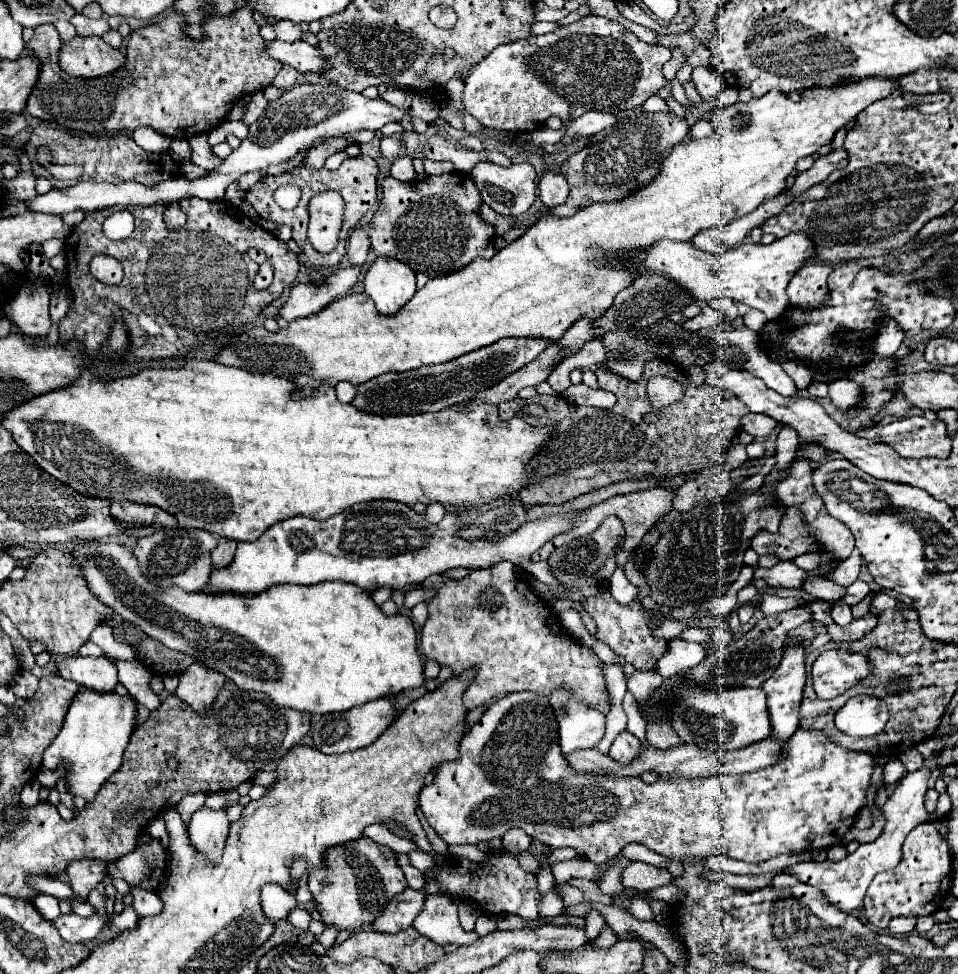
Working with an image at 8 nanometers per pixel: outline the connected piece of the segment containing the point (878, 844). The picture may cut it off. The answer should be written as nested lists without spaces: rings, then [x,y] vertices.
[[[923,766],[917,772],[907,772],[903,776],[903,780],[899,780],[895,784],[893,794],[887,798],[885,806],[881,808],[881,812],[887,820],[887,826],[875,842],[861,844],[853,854],[847,854],[843,860],[837,860],[837,862],[833,862],[829,858],[823,862],[809,860],[809,862],[801,862],[801,864],[787,868],[787,872],[797,876],[801,882],[807,882],[807,884],[819,888],[835,908],[839,908],[843,912],[851,912],[851,910],[859,908],[873,876],[885,872],[885,870],[893,870],[901,860],[901,844],[903,844],[905,836],[917,824],[929,820],[929,814],[923,806],[923,796],[927,792],[927,776],[929,776],[929,768]]]

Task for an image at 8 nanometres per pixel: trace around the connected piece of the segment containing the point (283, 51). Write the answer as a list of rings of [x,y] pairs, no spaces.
[[[271,40],[271,42],[265,42],[265,52],[273,60],[279,60],[281,64],[293,66],[297,72],[307,72],[307,70],[323,72],[327,68],[327,60],[321,56],[321,52],[317,52],[315,46],[303,40],[299,42]]]

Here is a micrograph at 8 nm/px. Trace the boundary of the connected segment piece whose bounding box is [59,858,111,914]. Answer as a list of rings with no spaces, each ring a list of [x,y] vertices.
[[[89,858],[73,860],[67,866],[67,876],[69,876],[69,882],[73,886],[75,897],[73,900],[61,900],[59,902],[60,911],[63,914],[69,914],[69,912],[73,912],[71,910],[71,902],[83,902],[83,900],[87,900],[89,892],[99,882],[103,882],[103,878],[107,876],[107,868],[109,866],[111,866],[109,860],[89,860]]]

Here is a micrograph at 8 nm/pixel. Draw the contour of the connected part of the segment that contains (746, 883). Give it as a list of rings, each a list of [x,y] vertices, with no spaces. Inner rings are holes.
[[[770,872],[769,874],[762,874],[761,876],[746,876],[746,875],[735,875],[735,888],[741,890],[745,889],[759,889],[771,884],[774,873]]]

